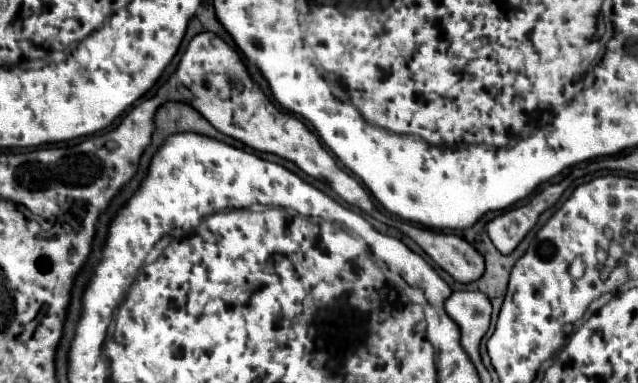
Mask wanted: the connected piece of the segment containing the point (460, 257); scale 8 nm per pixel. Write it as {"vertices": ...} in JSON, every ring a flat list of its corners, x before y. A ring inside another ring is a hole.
{"vertices":[[419,226,413,230,415,232,405,232,405,236,413,238,421,246,421,250,457,282,467,284,481,278,485,260,467,240,455,234,433,232]]}

